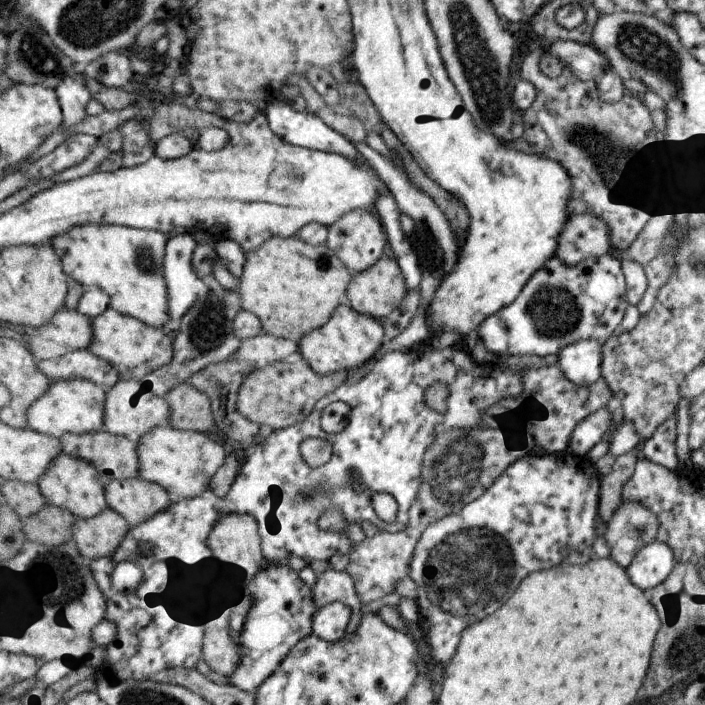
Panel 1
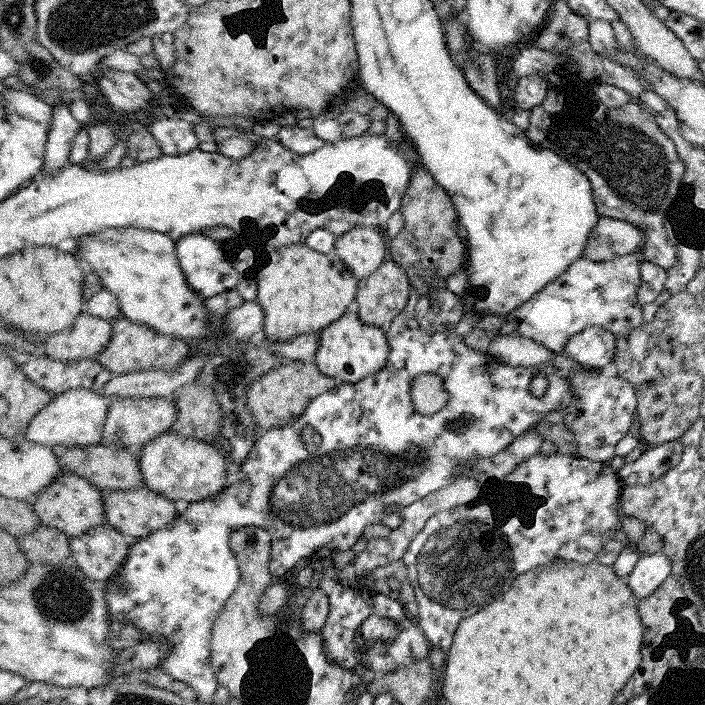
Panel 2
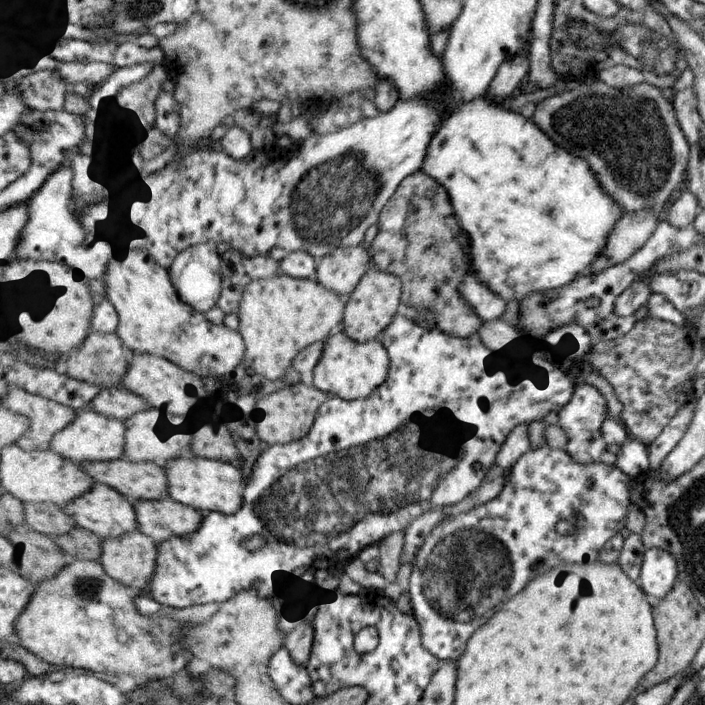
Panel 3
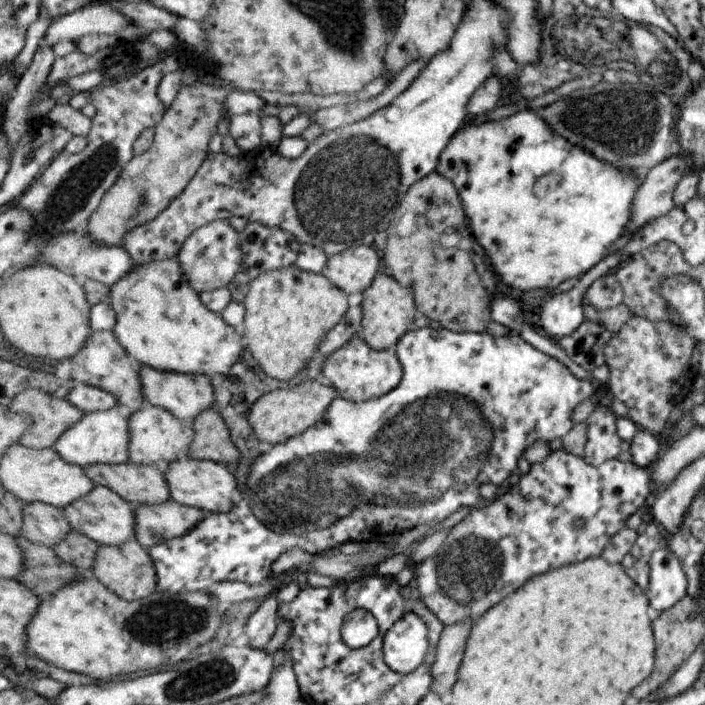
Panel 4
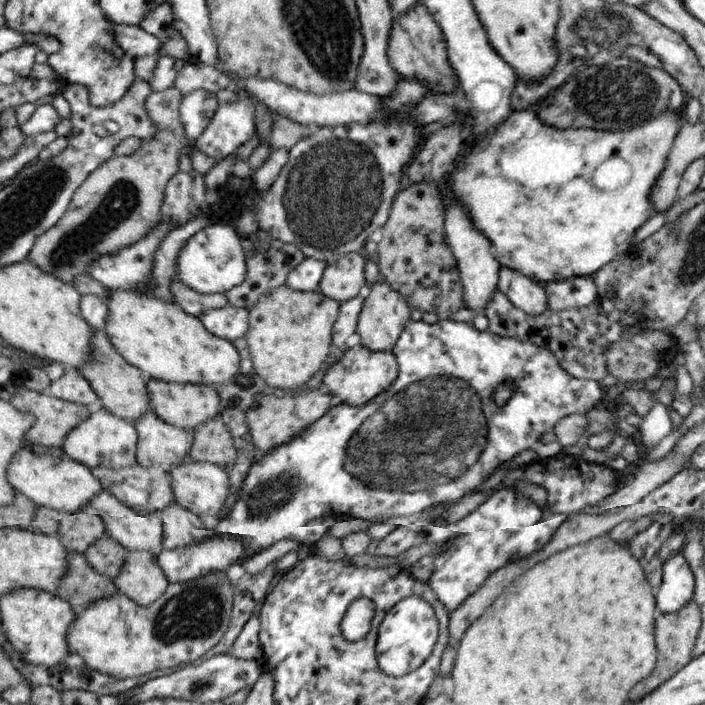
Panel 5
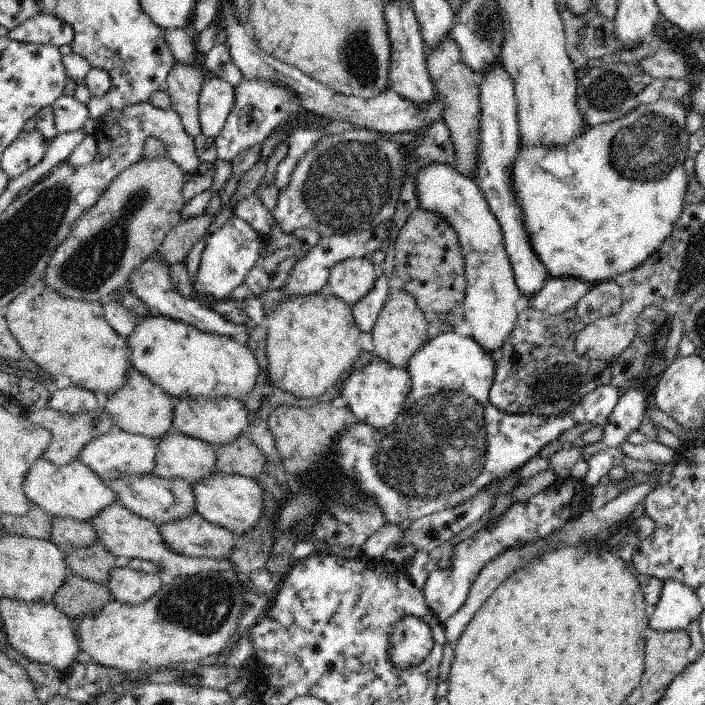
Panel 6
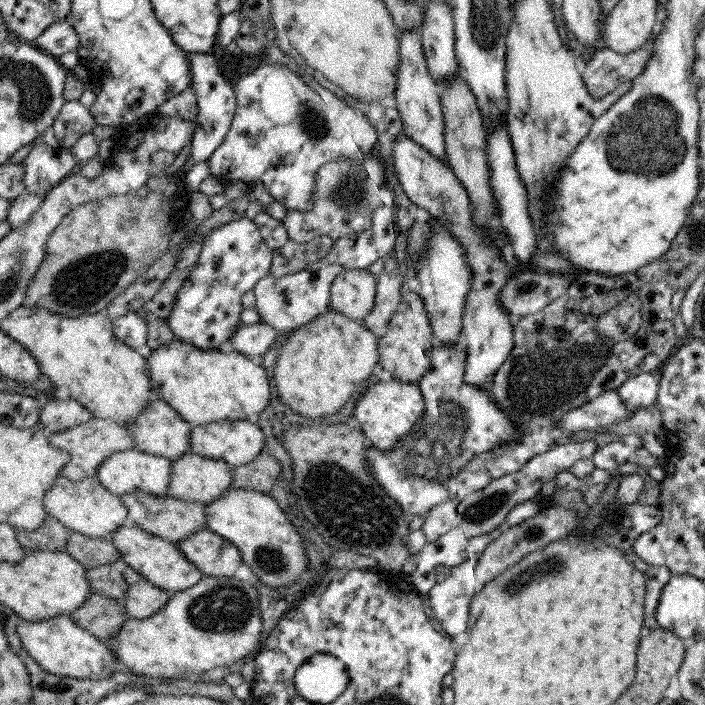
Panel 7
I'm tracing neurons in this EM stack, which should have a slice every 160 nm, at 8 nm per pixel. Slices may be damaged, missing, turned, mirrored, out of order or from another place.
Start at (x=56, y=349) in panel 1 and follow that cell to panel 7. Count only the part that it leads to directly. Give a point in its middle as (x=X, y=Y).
(x=161, y=432)

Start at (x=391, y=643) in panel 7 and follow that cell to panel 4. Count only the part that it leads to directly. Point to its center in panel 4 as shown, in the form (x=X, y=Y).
(x=356, y=688)

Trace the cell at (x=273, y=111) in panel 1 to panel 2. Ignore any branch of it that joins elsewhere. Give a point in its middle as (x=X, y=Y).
(x=301, y=140)

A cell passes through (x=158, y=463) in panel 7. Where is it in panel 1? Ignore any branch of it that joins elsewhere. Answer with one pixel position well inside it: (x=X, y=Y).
(x=70, y=407)

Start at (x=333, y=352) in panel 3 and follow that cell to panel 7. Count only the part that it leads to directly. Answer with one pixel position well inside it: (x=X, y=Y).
(x=387, y=413)

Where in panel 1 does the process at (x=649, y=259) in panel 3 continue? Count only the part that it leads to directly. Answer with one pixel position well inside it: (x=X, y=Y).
(x=562, y=304)

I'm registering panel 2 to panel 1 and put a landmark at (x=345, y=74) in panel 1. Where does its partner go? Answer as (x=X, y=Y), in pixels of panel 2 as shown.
(x=350, y=84)

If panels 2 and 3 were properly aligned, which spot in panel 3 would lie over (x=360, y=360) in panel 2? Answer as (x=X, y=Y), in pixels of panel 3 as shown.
(x=353, y=366)

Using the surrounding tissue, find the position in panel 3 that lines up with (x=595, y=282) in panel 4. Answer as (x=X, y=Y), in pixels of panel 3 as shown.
(x=598, y=294)

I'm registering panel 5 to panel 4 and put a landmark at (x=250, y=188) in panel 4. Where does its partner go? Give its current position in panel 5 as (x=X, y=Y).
(x=237, y=199)

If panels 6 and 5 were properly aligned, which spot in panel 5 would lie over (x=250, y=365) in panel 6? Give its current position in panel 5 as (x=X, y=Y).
(x=242, y=368)

